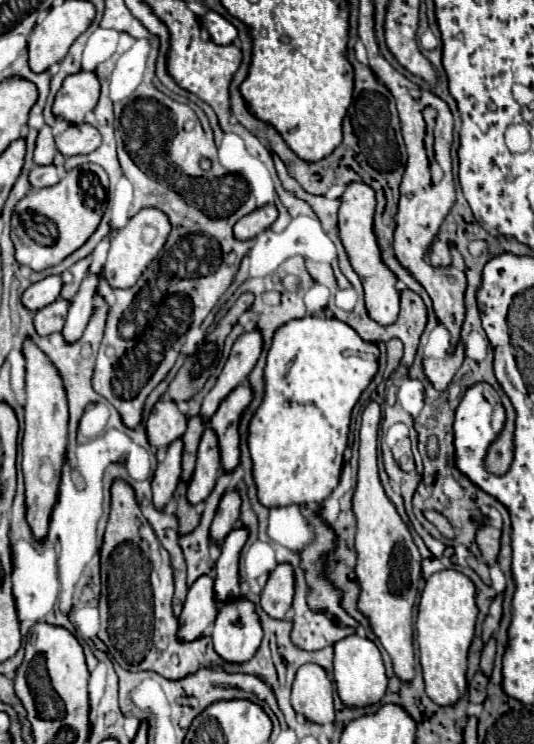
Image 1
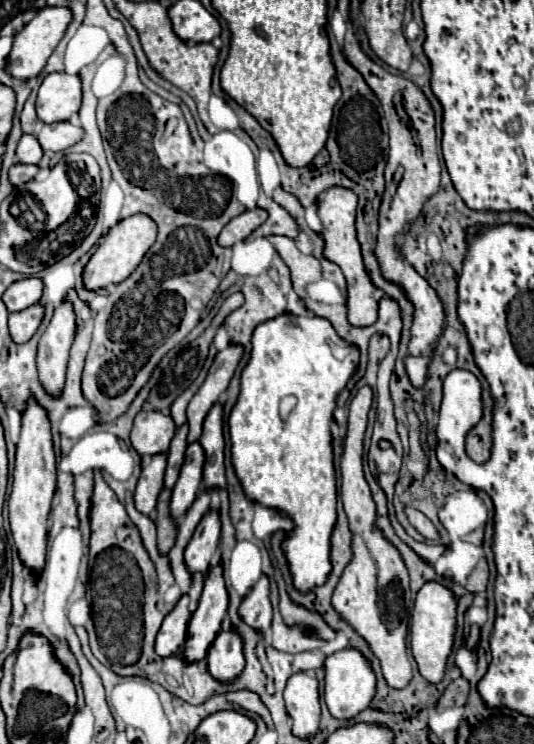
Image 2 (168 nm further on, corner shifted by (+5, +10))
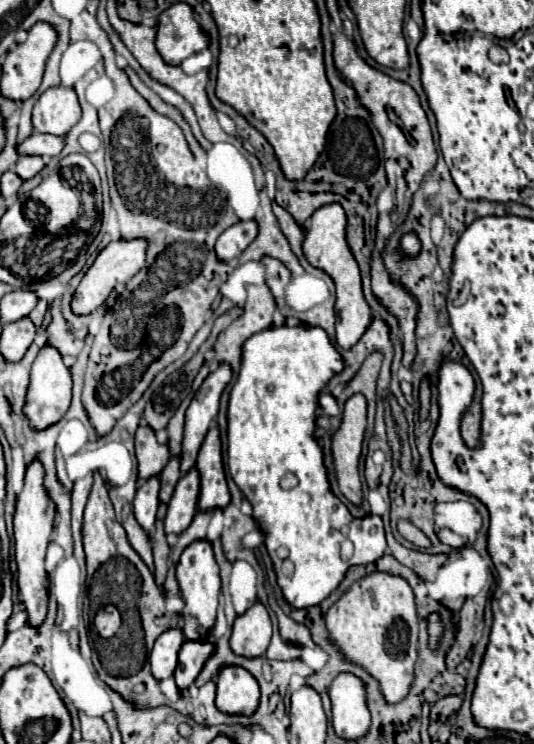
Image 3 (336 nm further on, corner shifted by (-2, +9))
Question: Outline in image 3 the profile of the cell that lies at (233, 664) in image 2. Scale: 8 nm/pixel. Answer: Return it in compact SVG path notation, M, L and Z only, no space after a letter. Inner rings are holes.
M224 667L218 675L216 707L228 715L254 715L260 701L260 685L246 669Z

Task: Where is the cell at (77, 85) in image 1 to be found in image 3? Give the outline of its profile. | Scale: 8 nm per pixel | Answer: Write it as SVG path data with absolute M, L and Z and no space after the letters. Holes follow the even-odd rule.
M52 87L40 95L32 111L32 127L38 133L64 137L80 121L80 103L72 87Z

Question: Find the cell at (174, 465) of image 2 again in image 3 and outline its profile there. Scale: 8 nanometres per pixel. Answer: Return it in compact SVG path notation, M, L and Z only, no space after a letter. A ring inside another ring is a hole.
M170 459L168 465L164 467L164 471L158 475L158 479L160 479L160 497L158 499L160 499L160 503L168 503L172 493L174 493L174 487L176 487L178 479L180 479L178 459Z

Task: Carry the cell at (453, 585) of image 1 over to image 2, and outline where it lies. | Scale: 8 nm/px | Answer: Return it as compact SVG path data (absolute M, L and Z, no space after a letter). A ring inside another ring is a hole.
M437 580L425 582L415 598L415 608L411 611L411 652L419 666L421 676L431 682L439 684L445 676L447 658L453 650L457 632L457 598L455 594Z

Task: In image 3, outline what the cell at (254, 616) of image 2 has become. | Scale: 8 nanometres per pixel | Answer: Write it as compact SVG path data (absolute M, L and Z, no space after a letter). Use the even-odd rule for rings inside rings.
M256 601L244 615L236 617L230 637L230 649L236 655L254 659L266 653L272 637L272 621L262 603Z

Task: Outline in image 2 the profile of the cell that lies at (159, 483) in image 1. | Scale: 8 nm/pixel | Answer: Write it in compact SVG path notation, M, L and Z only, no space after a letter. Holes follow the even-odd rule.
M153 454L143 458L143 472L137 482L135 490L135 506L143 514L151 514L157 506L159 492L163 488L163 476L165 476L165 466L167 466L167 454Z

